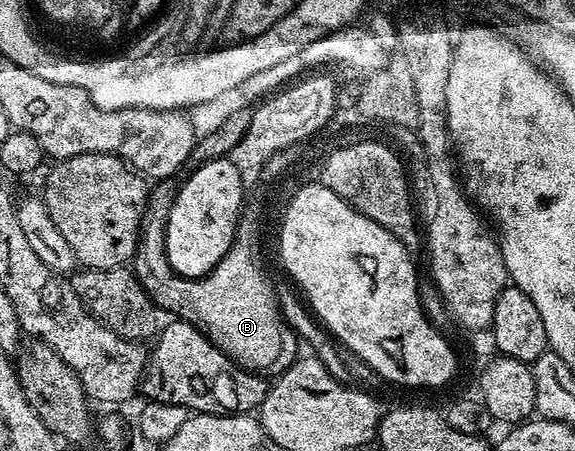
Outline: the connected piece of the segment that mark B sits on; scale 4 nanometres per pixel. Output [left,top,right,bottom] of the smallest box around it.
[130,176,298,372]

